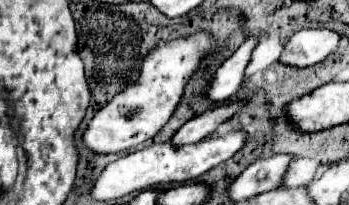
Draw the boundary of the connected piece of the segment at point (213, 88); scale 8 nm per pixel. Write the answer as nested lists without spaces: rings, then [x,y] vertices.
[[[249,36],[225,62],[223,66],[219,66],[219,70],[211,76],[211,84],[207,88],[207,94],[213,102],[221,104],[225,100],[229,100],[243,84],[243,74],[245,68],[249,64],[251,52],[255,50],[259,38],[257,36]]]

